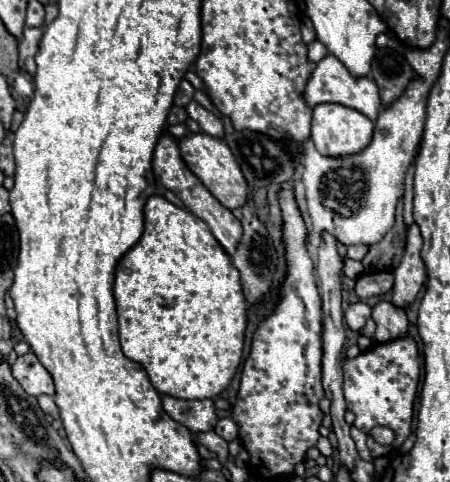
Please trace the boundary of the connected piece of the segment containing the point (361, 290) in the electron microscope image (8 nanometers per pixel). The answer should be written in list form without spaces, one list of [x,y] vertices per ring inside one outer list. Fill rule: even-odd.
[[[373,271],[363,273],[355,283],[355,293],[359,299],[369,299],[375,295],[383,295],[393,287],[393,273],[391,271]]]

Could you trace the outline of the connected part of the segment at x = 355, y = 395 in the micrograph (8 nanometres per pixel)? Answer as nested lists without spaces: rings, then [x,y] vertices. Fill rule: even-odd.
[[[411,337],[395,339],[395,343],[373,345],[369,351],[361,353],[355,359],[343,357],[343,373],[345,373],[345,401],[347,409],[355,413],[355,427],[367,435],[367,447],[373,457],[383,457],[403,445],[403,441],[411,433],[413,421],[413,401],[419,383],[419,351]],[[383,425],[395,433],[395,441],[391,445],[381,445],[373,441],[371,429]]]

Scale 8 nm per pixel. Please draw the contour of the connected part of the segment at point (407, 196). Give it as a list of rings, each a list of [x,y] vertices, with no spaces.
[[[413,167],[408,169],[405,177],[405,191],[404,191],[404,206],[403,206],[403,218],[407,227],[413,222]]]

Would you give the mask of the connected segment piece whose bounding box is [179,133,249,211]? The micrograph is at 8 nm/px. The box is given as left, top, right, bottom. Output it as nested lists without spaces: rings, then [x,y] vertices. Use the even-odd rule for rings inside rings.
[[[191,133],[187,137],[183,137],[179,141],[179,147],[181,147],[181,155],[183,155],[183,161],[187,163],[187,167],[201,179],[201,183],[213,193],[213,197],[219,199],[219,203],[223,207],[227,207],[229,211],[233,209],[241,209],[247,201],[247,181],[245,181],[245,175],[239,167],[239,163],[235,161],[231,149],[227,147],[227,143],[223,139],[215,139],[207,133]]]

